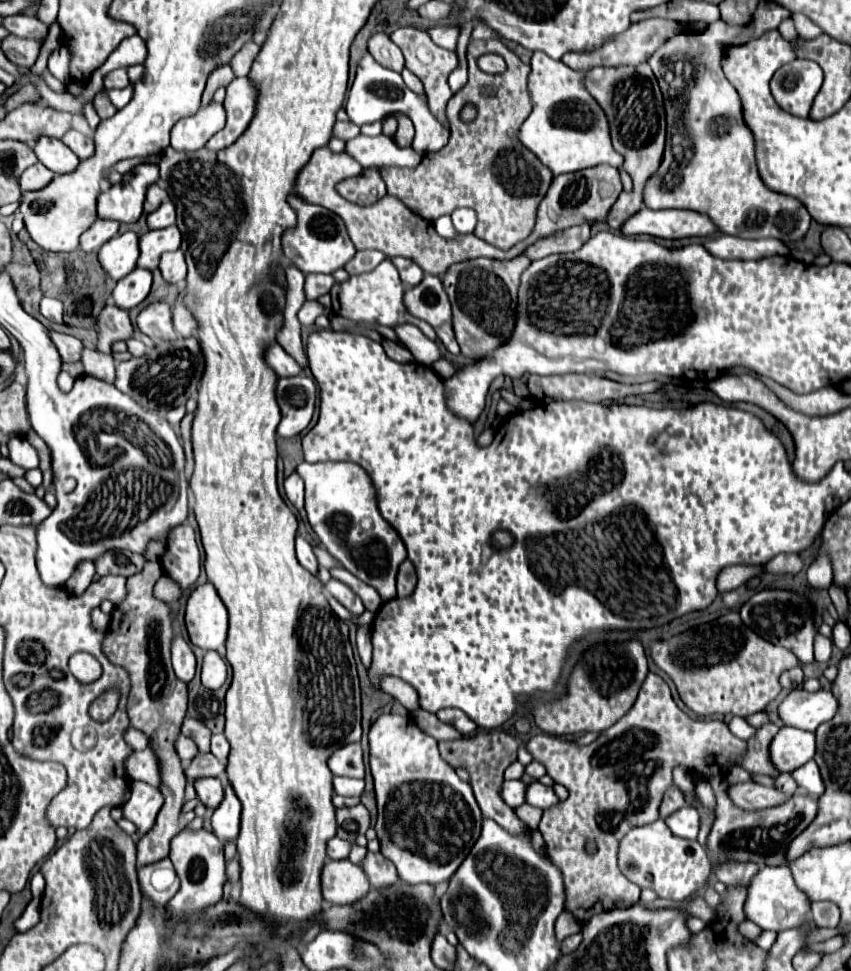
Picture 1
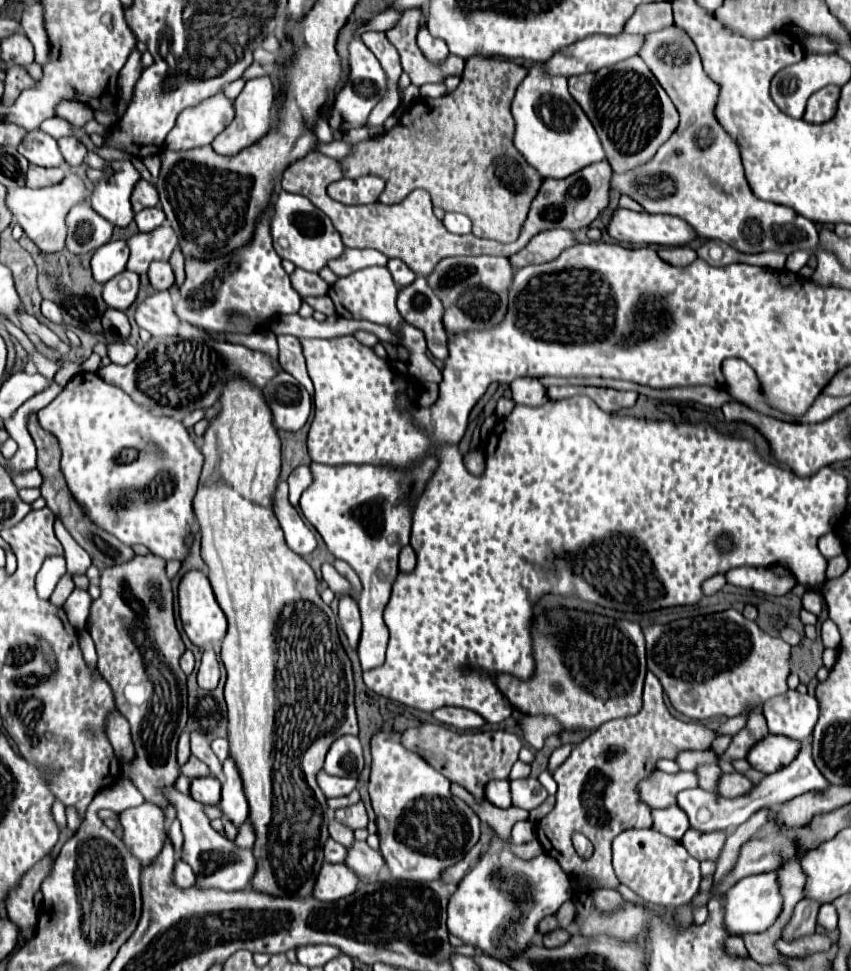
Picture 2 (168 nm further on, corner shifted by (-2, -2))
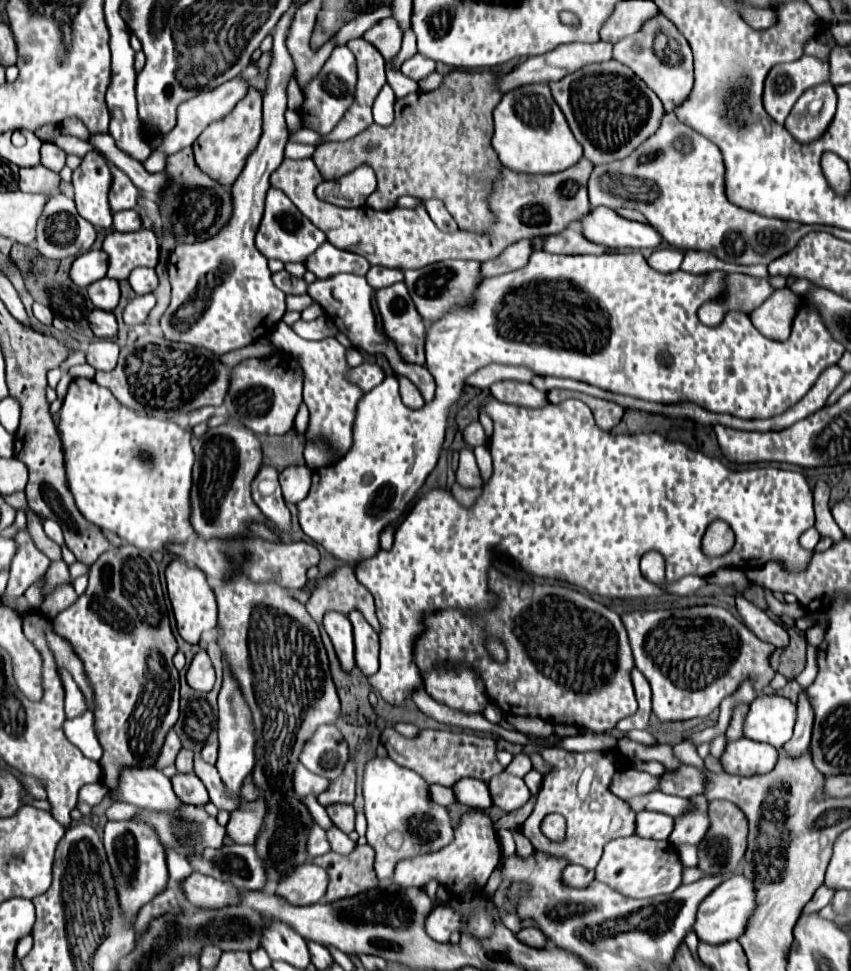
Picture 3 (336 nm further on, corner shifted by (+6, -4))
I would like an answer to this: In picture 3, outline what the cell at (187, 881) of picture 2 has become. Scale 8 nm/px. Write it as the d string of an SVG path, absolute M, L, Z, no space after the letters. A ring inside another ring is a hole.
M193 872L181 882L183 892L187 894L187 900L193 906L201 908L219 908L219 906L231 906L237 902L237 888L233 888L229 882L221 882L217 878Z

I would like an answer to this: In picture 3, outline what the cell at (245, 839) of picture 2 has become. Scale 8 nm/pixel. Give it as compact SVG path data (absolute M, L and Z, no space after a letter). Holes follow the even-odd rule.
M241 800L239 808L231 812L231 820L227 824L227 836L237 844L253 844L255 836L263 824L265 804L263 800Z

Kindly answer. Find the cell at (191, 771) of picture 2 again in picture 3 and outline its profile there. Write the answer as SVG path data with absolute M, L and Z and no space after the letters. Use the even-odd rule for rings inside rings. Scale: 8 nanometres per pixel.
M181 750L177 756L177 772L193 772L193 752L191 750Z

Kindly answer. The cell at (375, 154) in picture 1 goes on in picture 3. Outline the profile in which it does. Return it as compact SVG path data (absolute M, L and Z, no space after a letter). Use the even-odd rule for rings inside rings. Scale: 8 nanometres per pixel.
M289 142L289 144L285 146L285 158L293 158L293 160L299 160L299 158L311 158L315 150L317 150L317 148L315 148L315 146L309 146L309 144Z

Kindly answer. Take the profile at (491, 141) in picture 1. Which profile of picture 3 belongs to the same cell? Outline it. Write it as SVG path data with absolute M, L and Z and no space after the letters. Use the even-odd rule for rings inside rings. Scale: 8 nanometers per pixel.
M453 70L445 76L443 84L431 92L415 92L395 102L395 120L391 126L369 126L359 136L345 142L325 142L317 146L313 162L317 164L325 180L337 180L359 166L371 166L377 174L377 190L367 198L373 210L389 210L401 196L413 196L421 202L437 198L445 204L461 230L473 234L487 234L493 224L493 210L489 210L489 198L495 190L495 182L501 178L501 162L491 146L493 138L493 110L501 100L499 90L501 74L463 72Z

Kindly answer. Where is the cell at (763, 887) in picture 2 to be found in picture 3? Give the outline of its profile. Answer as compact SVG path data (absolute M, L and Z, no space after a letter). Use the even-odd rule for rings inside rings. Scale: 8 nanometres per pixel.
M733 874L729 880L721 882L721 886L717 886L717 890L713 890L713 894L705 898L705 902L701 902L693 930L699 936L699 940L707 944L723 944L729 940L737 940L745 932L753 910L757 910L753 882L749 882L749 878L745 878L743 874Z

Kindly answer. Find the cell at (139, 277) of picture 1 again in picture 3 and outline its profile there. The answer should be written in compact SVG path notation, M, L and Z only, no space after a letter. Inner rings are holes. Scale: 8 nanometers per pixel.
M101 278L93 282L89 288L89 298L95 304L95 308L101 310L115 310L119 304L119 282L111 278Z

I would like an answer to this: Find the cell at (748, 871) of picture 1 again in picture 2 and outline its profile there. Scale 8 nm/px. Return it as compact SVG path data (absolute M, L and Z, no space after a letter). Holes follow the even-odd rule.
M689 828L681 838L681 844L697 860L717 860L725 844L725 832L697 832Z

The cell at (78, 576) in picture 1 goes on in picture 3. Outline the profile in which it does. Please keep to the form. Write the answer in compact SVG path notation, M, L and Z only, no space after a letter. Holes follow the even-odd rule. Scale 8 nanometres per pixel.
M47 518L47 520L43 522L43 528L45 528L45 534L47 534L53 542L57 542L59 546L65 546L61 526L57 526L57 522L55 522L55 520L49 520L49 518Z

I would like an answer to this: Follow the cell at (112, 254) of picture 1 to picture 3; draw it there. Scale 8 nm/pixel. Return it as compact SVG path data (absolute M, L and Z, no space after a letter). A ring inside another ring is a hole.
M89 250L89 252L81 254L73 262L73 266L71 266L71 280L77 286L87 288L89 284L105 278L107 266L109 266L109 256L105 256L103 250Z

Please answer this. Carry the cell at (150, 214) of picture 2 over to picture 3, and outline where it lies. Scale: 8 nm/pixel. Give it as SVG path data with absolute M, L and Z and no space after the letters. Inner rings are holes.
M125 210L125 212L115 214L113 228L121 230L121 232L135 232L135 230L139 230L143 226L141 226L141 218L139 218L137 210Z

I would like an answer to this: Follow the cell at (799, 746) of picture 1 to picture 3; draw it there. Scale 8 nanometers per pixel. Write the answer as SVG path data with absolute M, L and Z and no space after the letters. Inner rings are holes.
M741 738L735 742L729 742L721 764L727 774L737 776L755 776L755 774L767 774L777 764L779 750L769 744L753 742L749 738Z

